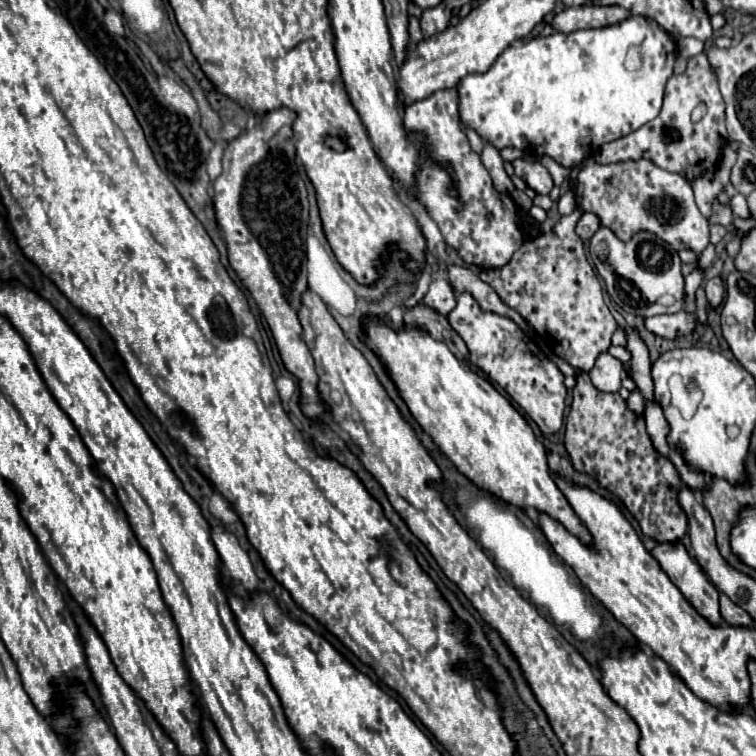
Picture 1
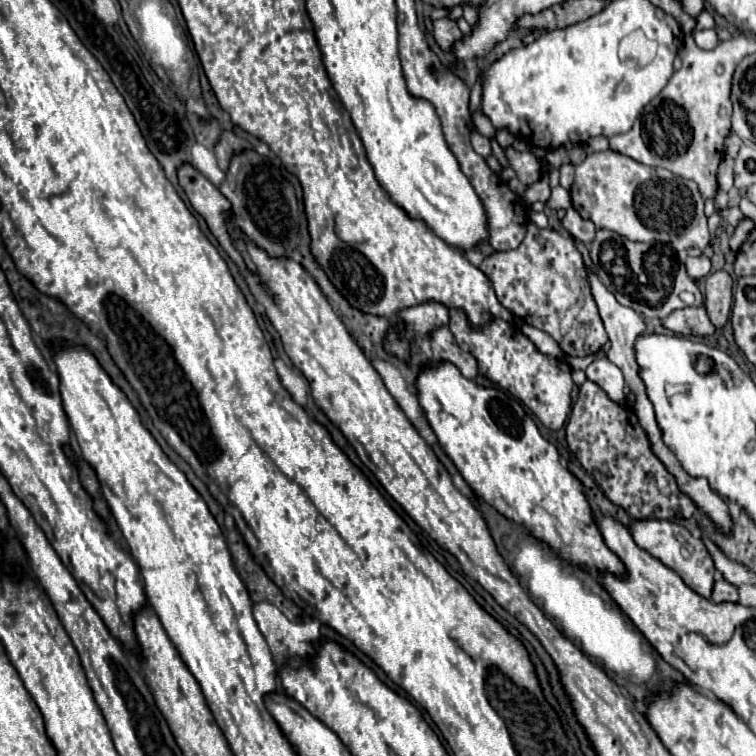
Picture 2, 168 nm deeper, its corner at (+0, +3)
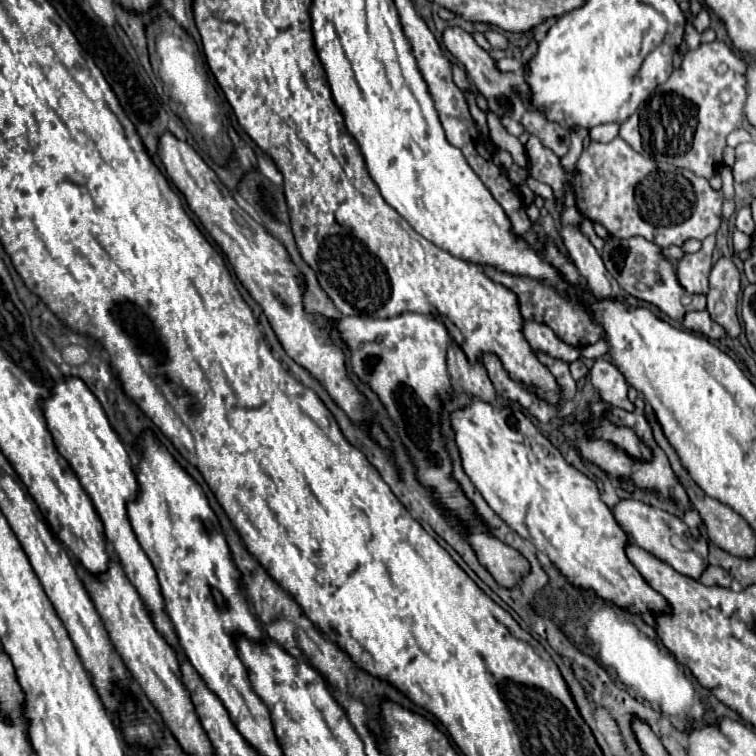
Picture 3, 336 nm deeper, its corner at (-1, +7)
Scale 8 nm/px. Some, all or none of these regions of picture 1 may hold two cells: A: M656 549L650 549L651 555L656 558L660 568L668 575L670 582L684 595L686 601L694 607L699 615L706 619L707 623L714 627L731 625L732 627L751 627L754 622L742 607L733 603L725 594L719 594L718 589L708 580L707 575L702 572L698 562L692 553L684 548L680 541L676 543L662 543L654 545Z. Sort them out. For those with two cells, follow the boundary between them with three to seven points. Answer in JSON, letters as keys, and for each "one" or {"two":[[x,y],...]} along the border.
{"A":{"two":[[719,594],[719,614],[722,617],[723,623]]}}

